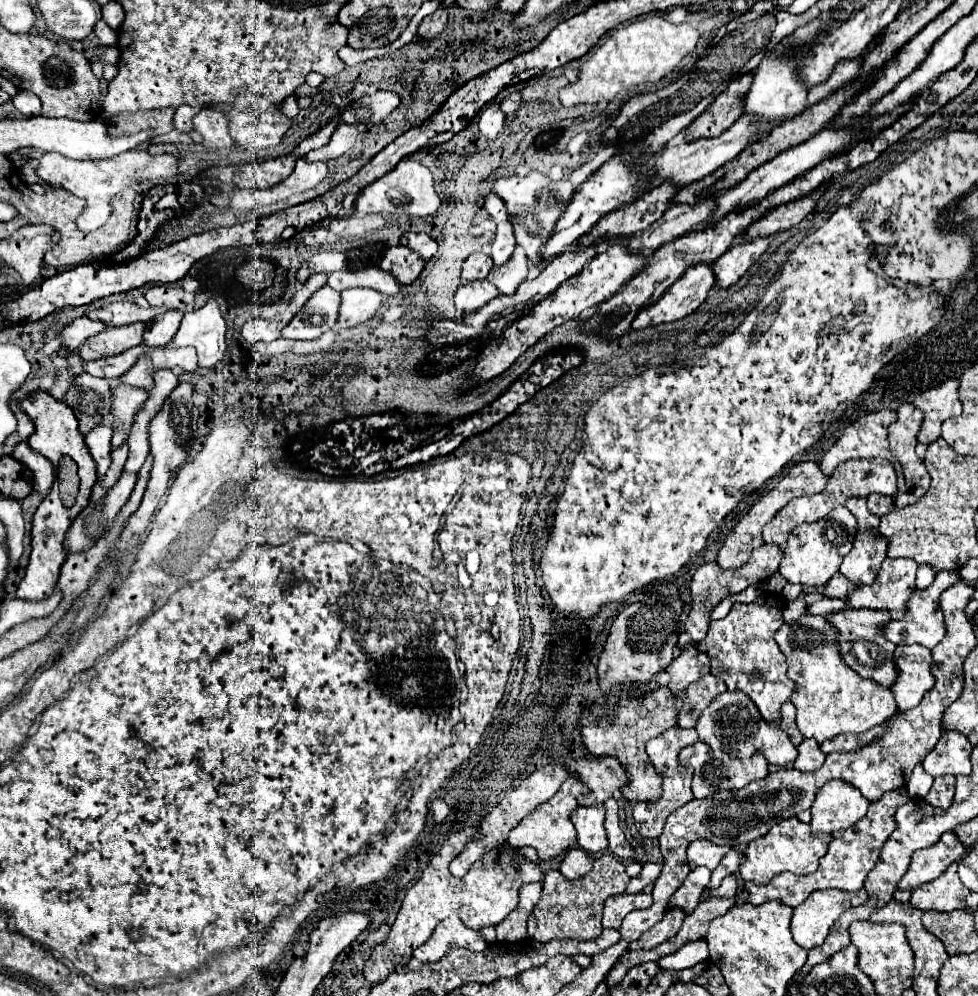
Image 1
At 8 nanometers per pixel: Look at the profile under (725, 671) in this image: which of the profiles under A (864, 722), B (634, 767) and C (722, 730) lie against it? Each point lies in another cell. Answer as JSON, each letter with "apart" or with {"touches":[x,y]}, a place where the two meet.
{"A":{"touches":[785,661]},"B":"apart","C":{"touches":[754,704]}}

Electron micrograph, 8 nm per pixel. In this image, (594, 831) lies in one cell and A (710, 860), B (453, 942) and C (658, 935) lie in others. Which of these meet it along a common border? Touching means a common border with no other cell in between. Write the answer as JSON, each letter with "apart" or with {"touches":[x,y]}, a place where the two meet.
{"A":"apart","B":"apart","C":"apart"}

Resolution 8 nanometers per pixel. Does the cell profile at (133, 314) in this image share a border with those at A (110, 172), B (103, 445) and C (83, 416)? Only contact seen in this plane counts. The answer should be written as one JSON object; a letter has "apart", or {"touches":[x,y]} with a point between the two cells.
{"A":"apart","B":"apart","C":"apart"}

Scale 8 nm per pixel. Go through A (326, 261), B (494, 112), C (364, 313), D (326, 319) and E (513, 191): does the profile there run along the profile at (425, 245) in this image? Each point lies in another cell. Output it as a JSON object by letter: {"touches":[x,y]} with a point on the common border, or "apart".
{"A":"apart","B":"apart","C":"apart","D":"apart","E":"apart"}

